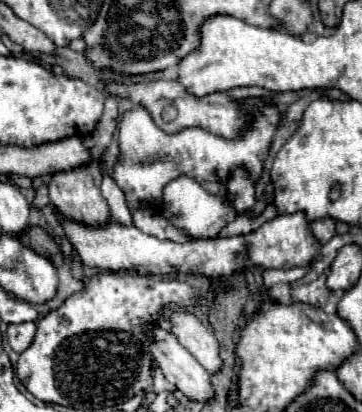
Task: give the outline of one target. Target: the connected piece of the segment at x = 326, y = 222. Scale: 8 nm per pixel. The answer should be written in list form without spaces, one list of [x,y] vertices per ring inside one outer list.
[[[329,216],[321,218],[321,220],[315,220],[315,222],[311,222],[311,230],[313,230],[313,236],[321,244],[325,244],[335,236],[335,220],[329,218]]]

